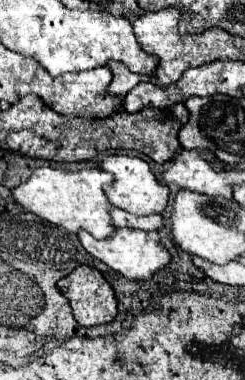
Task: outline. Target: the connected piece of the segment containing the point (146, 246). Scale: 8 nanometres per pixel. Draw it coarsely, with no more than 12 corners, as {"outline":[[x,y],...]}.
{"outline":[[144,230],[78,238],[86,252],[128,280],[148,280],[170,252]]}

